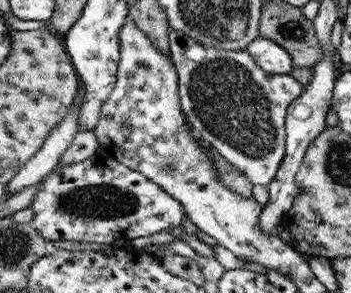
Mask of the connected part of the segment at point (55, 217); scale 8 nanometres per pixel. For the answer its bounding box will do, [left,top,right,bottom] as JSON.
[29,152,184,247]

